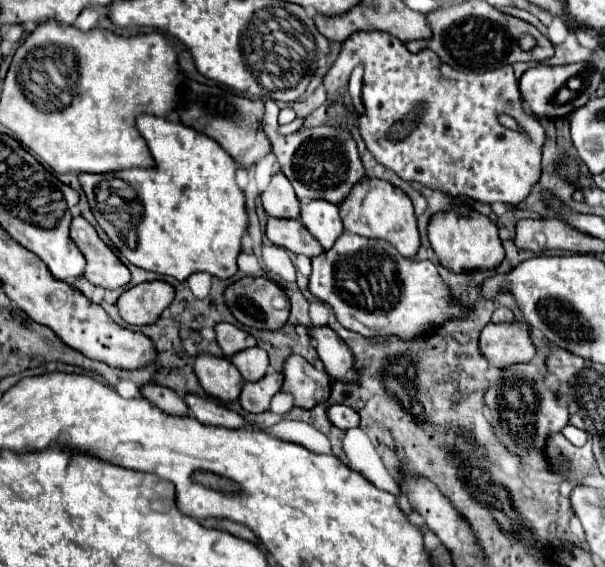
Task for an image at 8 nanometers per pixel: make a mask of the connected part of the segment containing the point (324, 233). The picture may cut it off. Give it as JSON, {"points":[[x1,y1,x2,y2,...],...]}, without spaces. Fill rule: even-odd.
{"points":[[324,200,300,204,300,220,324,250,328,250,344,230,336,204]]}

